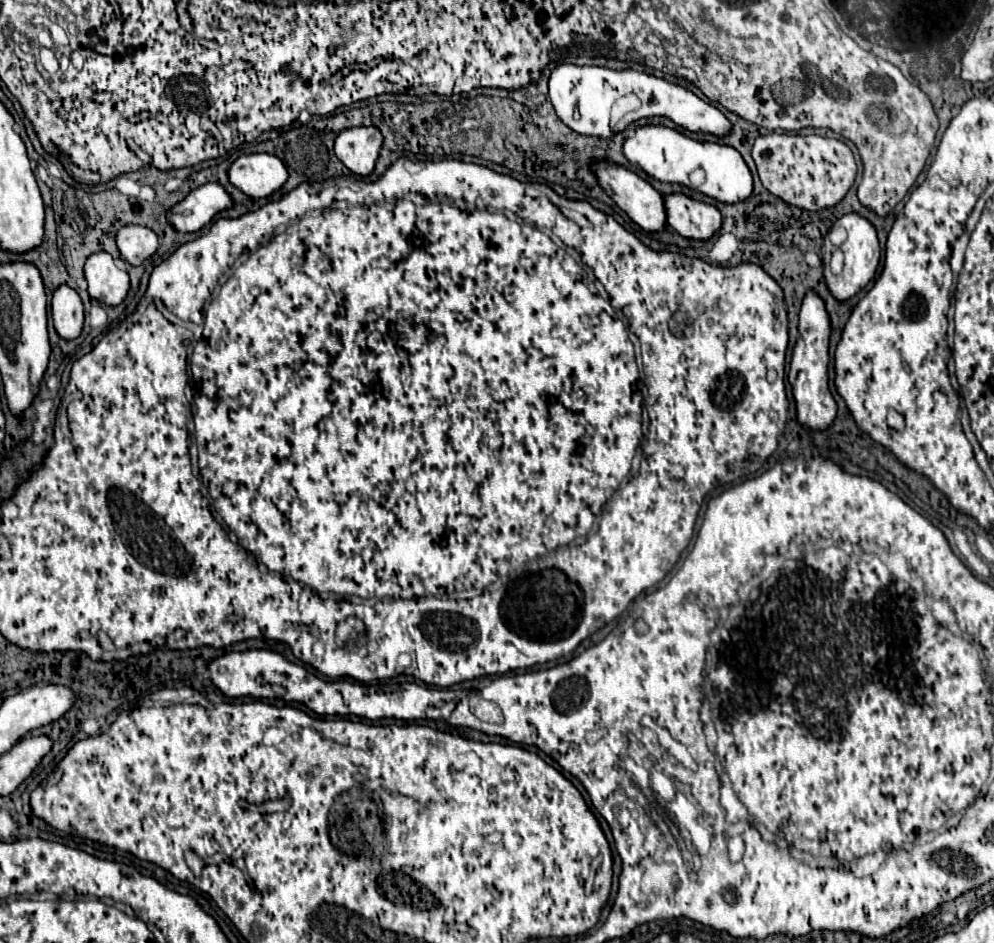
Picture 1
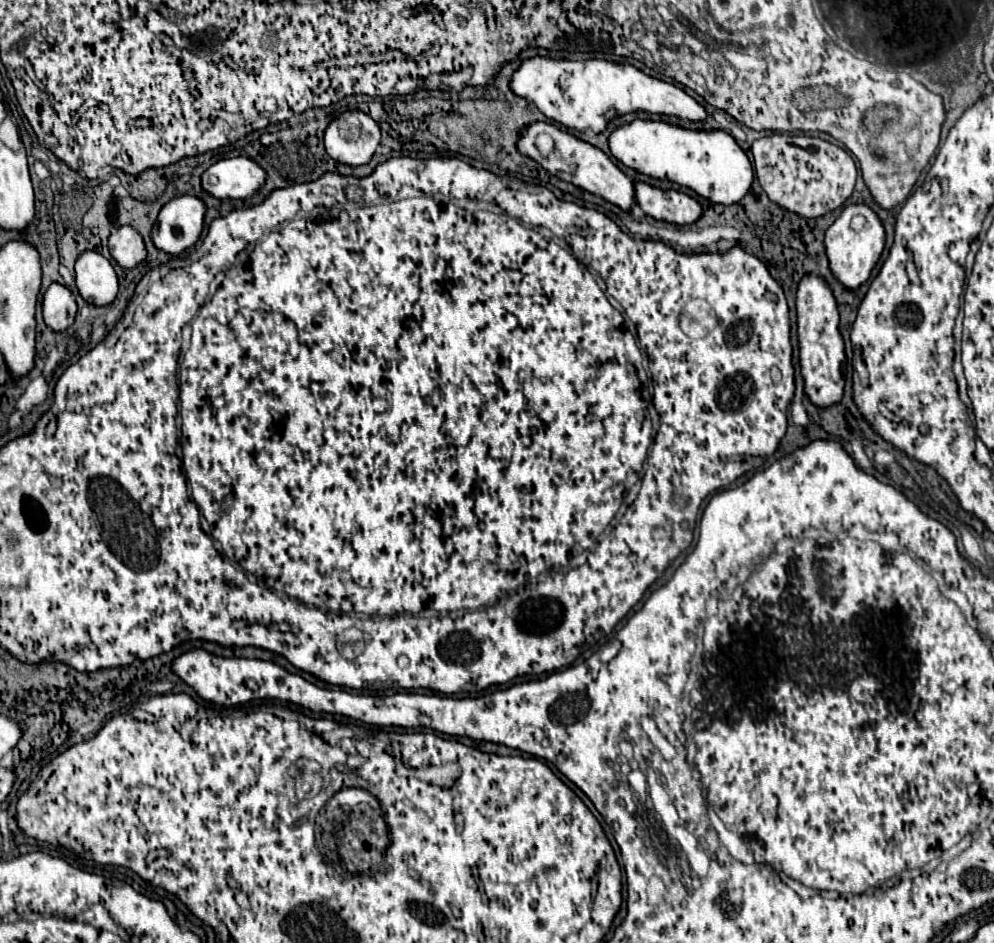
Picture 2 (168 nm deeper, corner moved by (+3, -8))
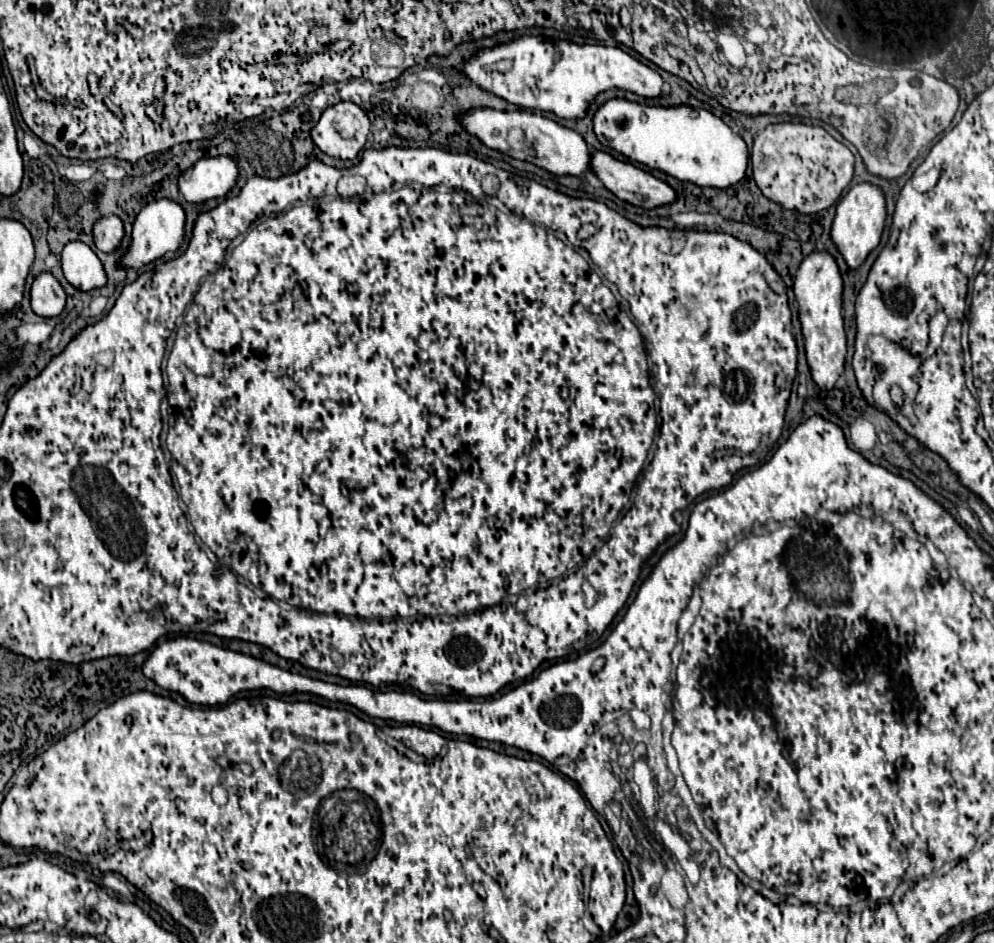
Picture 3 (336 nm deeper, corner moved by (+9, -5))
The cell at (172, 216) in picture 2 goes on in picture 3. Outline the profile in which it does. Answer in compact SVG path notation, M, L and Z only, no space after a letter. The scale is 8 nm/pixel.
M160 198L146 204L142 212L136 216L132 230L132 244L128 248L128 254L122 258L122 266L126 266L128 270L138 270L140 266L154 262L168 252L176 252L184 240L184 226L186 226L186 212L176 200Z

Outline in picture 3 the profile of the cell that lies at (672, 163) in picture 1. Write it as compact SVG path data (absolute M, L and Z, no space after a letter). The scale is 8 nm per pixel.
M608 100L594 114L594 132L602 146L624 154L632 162L702 188L730 188L744 178L748 166L744 140L708 110L700 110L692 118L686 106L662 108L628 100Z

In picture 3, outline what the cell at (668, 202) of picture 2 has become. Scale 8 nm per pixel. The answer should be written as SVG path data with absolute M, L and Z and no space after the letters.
M592 152L592 172L600 178L600 182L614 194L618 196L620 200L624 202L630 202L632 206L640 206L640 208L658 208L658 206L666 206L666 204L672 204L678 200L678 194L662 180L654 178L652 174L628 164L628 162L620 162L616 158L612 158L610 154L606 152Z

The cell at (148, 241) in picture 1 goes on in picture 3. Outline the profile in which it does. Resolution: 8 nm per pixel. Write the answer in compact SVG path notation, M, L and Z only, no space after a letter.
M106 216L100 218L94 226L94 244L102 252L116 252L120 242L124 238L124 224L118 216Z

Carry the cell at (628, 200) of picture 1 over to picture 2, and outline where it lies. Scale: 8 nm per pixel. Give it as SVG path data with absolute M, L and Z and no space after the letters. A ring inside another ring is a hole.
M530 123L530 125L526 125L526 129L520 133L520 137L516 141L516 149L522 155L528 155L536 163L540 163L548 173L556 175L558 179L568 181L568 183L574 183L576 187L586 189L588 193L594 193L598 197L604 197L606 201L618 205L624 211L630 211L636 205L632 181L610 161L610 157L604 151L600 151L598 147L594 147L594 145L590 145L590 143L574 137L572 133L560 131L556 125L550 125L550 123ZM540 131L550 133L552 139L554 139L554 151L550 155L542 155L536 149L536 145L534 145L534 139L536 139L536 135Z

